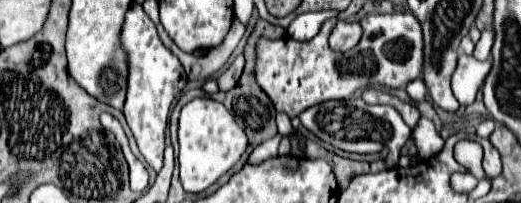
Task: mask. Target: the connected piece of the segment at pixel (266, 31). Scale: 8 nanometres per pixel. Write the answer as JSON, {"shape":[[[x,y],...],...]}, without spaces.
{"shape":[[[259,19],[259,21],[255,23],[255,27],[253,27],[253,33],[249,35],[249,39],[247,39],[247,43],[245,43],[245,49],[243,49],[243,53],[245,53],[245,69],[243,69],[243,75],[241,75],[239,83],[235,85],[235,89],[231,89],[231,91],[227,91],[227,93],[223,95],[223,105],[233,113],[235,121],[241,123],[241,127],[243,127],[243,131],[247,133],[247,139],[249,139],[249,147],[247,147],[247,153],[245,153],[243,157],[247,157],[249,151],[251,151],[253,147],[257,147],[259,143],[263,143],[263,141],[267,141],[267,139],[271,139],[271,137],[277,135],[275,107],[273,107],[273,103],[267,99],[267,95],[263,93],[263,89],[255,83],[255,75],[253,75],[253,65],[255,65],[255,39],[259,39],[259,35],[265,35],[265,37],[269,37],[269,39],[279,39],[279,37],[285,37],[287,31],[285,31],[283,27],[277,27],[277,25],[271,25],[271,23],[263,21],[263,19]]]}

